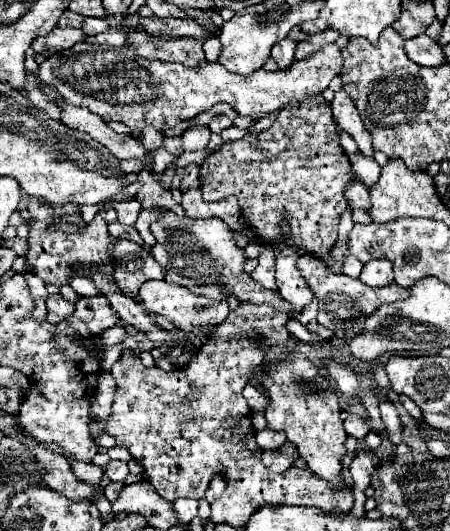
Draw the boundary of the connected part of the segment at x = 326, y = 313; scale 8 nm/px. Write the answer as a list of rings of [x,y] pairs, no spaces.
[[[304,255],[298,259],[298,269],[302,273],[302,277],[306,279],[308,289],[312,289],[314,297],[318,299],[318,323],[326,329],[332,329],[336,333],[336,337],[348,341],[350,337],[354,337],[356,333],[360,333],[364,329],[364,317],[368,317],[376,307],[384,305],[384,303],[394,303],[398,299],[408,297],[408,289],[392,283],[392,285],[384,285],[380,289],[372,289],[370,285],[364,285],[360,279],[348,277],[344,273],[332,273],[332,269],[328,265],[324,265],[320,259],[312,257],[312,255]]]

